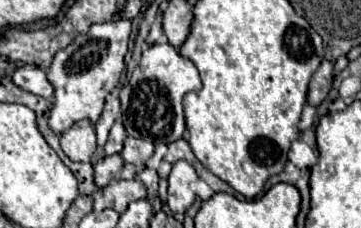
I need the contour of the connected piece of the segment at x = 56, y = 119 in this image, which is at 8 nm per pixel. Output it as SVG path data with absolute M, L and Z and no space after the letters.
M129 19L91 25L91 29L85 35L77 35L65 49L61 49L55 55L51 69L47 71L47 77L55 87L55 105L49 115L49 127L55 133L67 131L73 123L85 117L97 123L103 111L105 95L115 89L115 85L119 83L119 75L125 69L123 57L127 53L129 33L131 33Z

